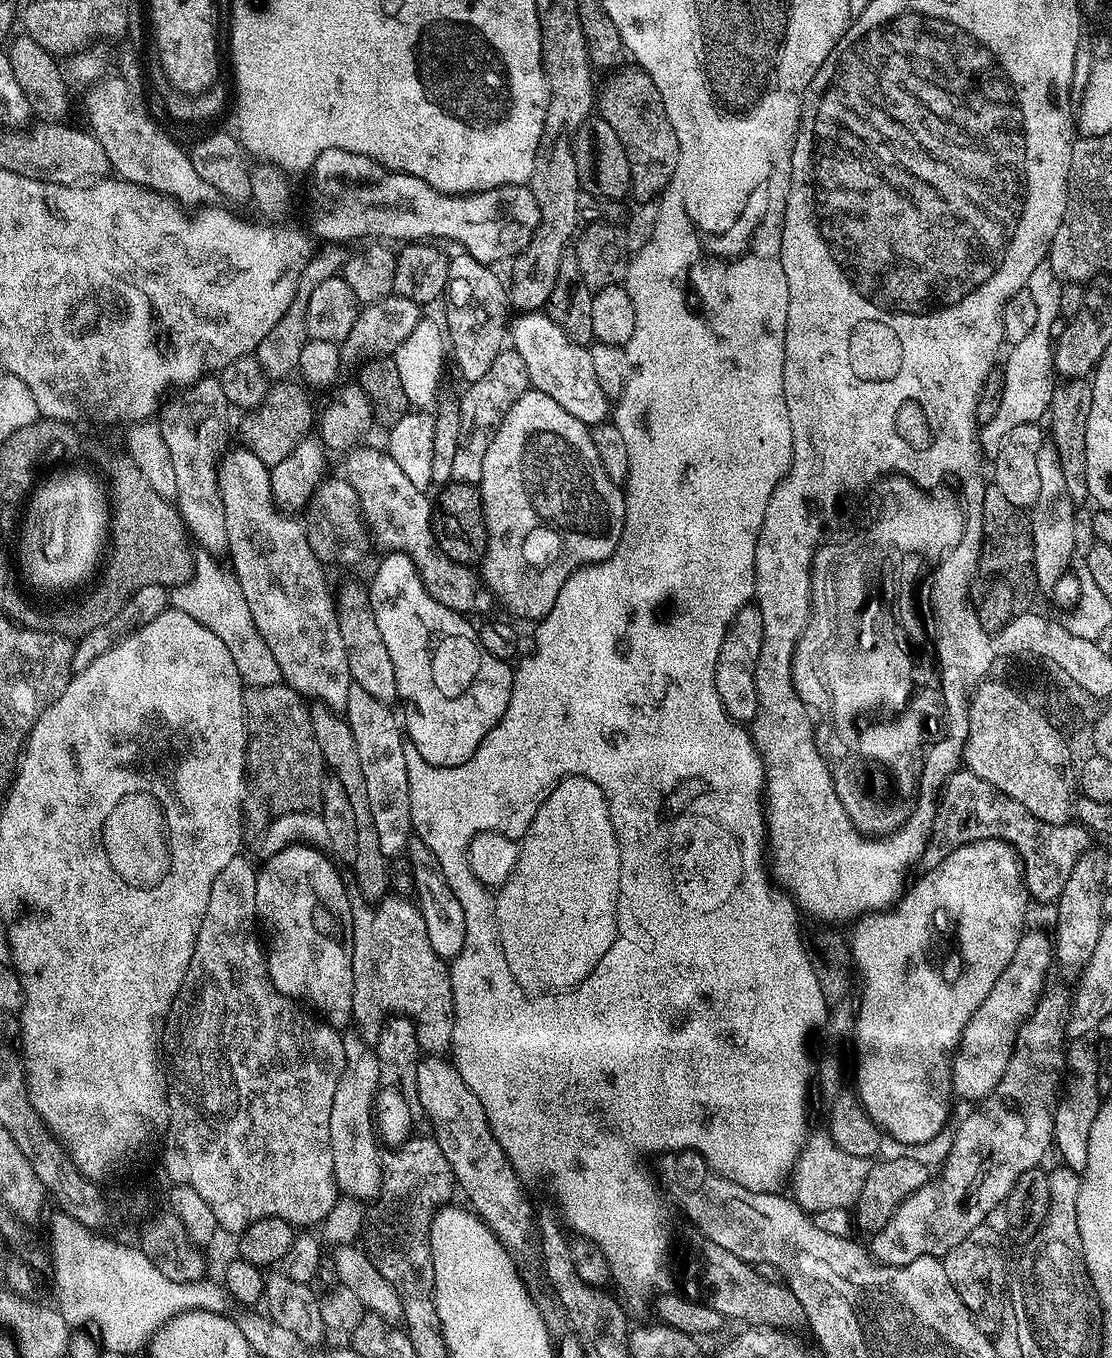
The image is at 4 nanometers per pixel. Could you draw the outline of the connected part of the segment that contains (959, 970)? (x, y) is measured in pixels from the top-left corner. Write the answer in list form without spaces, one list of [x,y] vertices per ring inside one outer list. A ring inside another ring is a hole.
[[[979,840],[970,842],[966,846],[958,846],[938,866],[927,869],[916,880],[916,885],[905,891],[898,906],[887,910],[865,914],[855,921],[852,936],[850,935],[850,947],[855,967],[858,969],[858,976],[864,979],[864,993],[859,993],[858,1009],[854,1014],[854,1044],[856,1042],[856,1085],[854,1091],[859,1096],[866,1114],[872,1119],[877,1127],[887,1135],[901,1140],[903,1144],[928,1144],[929,1141],[943,1131],[943,1124],[948,1114],[948,1099],[953,1099],[952,1076],[950,1057],[955,1051],[956,1045],[960,1042],[960,1036],[966,1030],[966,1022],[986,1002],[990,995],[990,989],[998,978],[1002,978],[1002,970],[1010,966],[1010,958],[1014,958],[1014,950],[1018,950],[1020,937],[1026,931],[1024,915],[1028,912],[1030,897],[1027,888],[1024,886],[1024,869],[1020,863],[1020,856],[1015,848],[1011,848],[1005,840]]]

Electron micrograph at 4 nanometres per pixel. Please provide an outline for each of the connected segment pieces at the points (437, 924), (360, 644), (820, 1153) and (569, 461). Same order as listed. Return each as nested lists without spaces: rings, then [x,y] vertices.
[[[418,838],[409,839],[406,855],[416,883],[414,900],[426,922],[426,934],[430,934],[430,946],[434,946],[434,954],[438,954],[441,960],[451,961],[453,956],[460,953],[466,942],[466,918],[462,902],[454,898],[452,884],[446,882],[444,868],[438,866],[438,858],[426,842]]]
[[[348,580],[340,589],[338,587],[335,589],[334,599],[338,630],[342,634],[342,646],[346,646],[352,682],[362,686],[362,690],[366,690],[374,698],[378,698],[378,702],[391,705],[397,699],[394,662],[390,662],[390,654],[386,650],[386,645],[382,643],[378,622],[374,622],[374,610],[367,587],[356,580]]]
[[[812,1130],[805,1139],[804,1148],[796,1159],[795,1169],[790,1177],[791,1195],[809,1214],[822,1210],[851,1209],[862,1194],[862,1182],[866,1182],[866,1174],[870,1174],[871,1169],[869,1158],[846,1153],[834,1142],[828,1130]]]
[[[523,392],[510,406],[492,435],[490,450],[482,462],[480,501],[486,518],[488,545],[484,551],[482,584],[520,620],[539,622],[554,606],[558,590],[585,564],[597,564],[614,554],[624,529],[624,493],[602,470],[602,458],[594,450],[589,425],[562,410],[550,394]]]

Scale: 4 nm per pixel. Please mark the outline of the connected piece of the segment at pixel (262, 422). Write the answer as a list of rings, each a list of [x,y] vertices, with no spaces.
[[[280,382],[269,387],[266,398],[257,408],[251,409],[240,424],[239,443],[269,466],[282,462],[282,458],[294,450],[296,443],[309,435],[308,427],[314,424],[309,393],[299,383],[288,383],[292,382]]]

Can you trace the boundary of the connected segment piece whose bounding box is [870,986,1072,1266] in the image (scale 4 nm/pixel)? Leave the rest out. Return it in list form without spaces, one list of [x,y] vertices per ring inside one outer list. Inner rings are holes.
[[[1045,987],[1044,995],[1036,1004],[1028,1020],[1020,1028],[1010,1062],[1006,1062],[1006,1074],[994,1086],[994,1090],[985,1100],[979,1101],[976,1108],[952,1132],[952,1145],[947,1156],[943,1157],[940,1173],[933,1175],[927,1184],[923,1184],[914,1194],[905,1198],[898,1210],[874,1233],[871,1233],[870,1251],[882,1264],[906,1266],[914,1258],[934,1256],[943,1258],[947,1252],[954,1250],[970,1230],[989,1219],[992,1211],[999,1209],[1010,1194],[1014,1182],[1022,1178],[1032,1168],[1041,1163],[1047,1152],[1053,1147],[1052,1131],[1054,1114],[1058,1103],[1058,1093],[1062,1088],[1065,1075],[1064,1054],[1066,1051],[1066,1033],[1068,1031],[1068,1014],[1072,1007],[1072,996],[1064,988]]]

